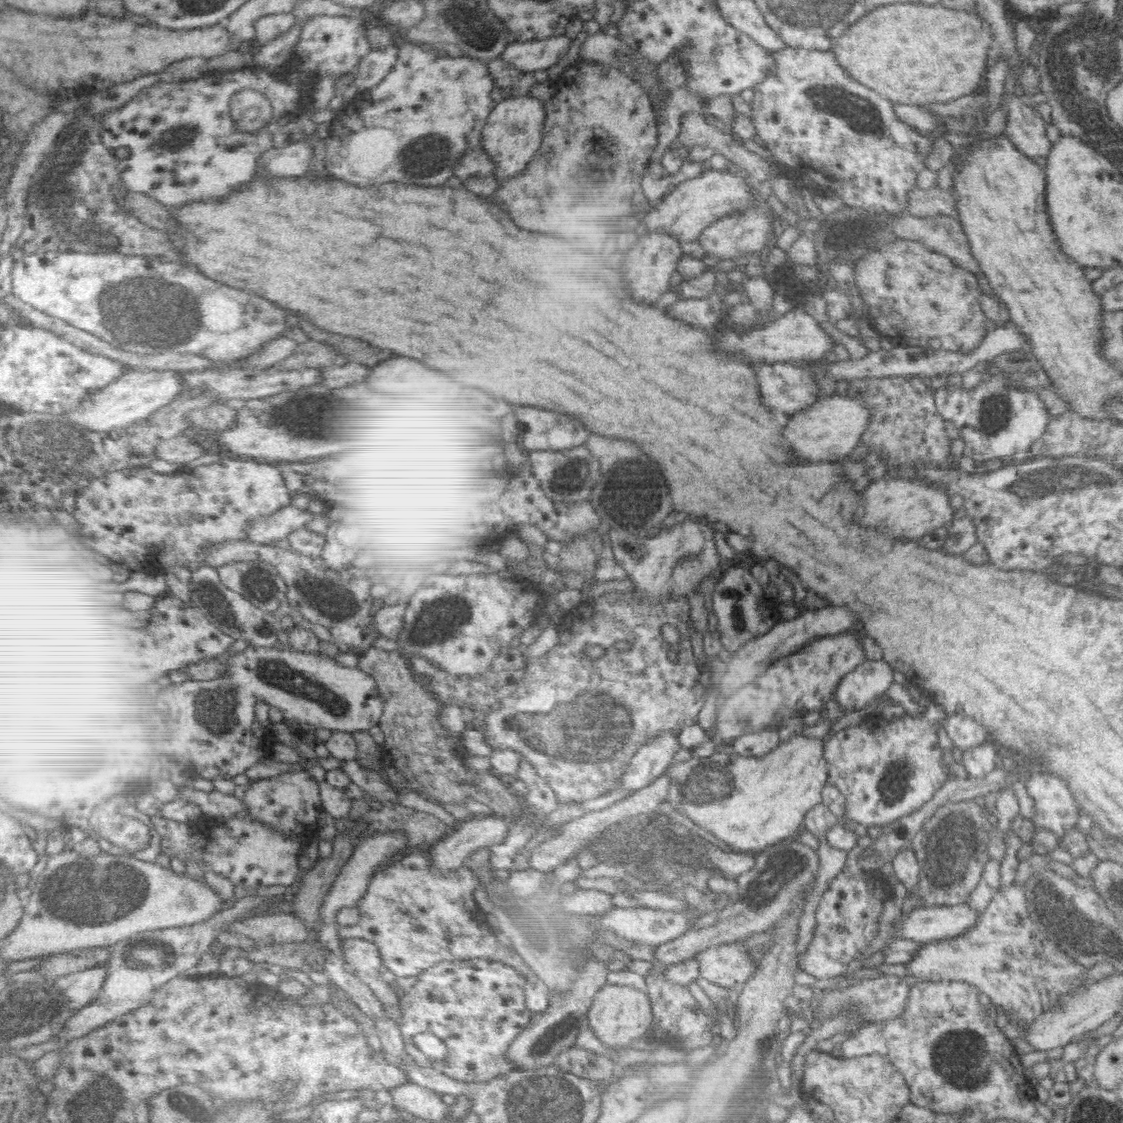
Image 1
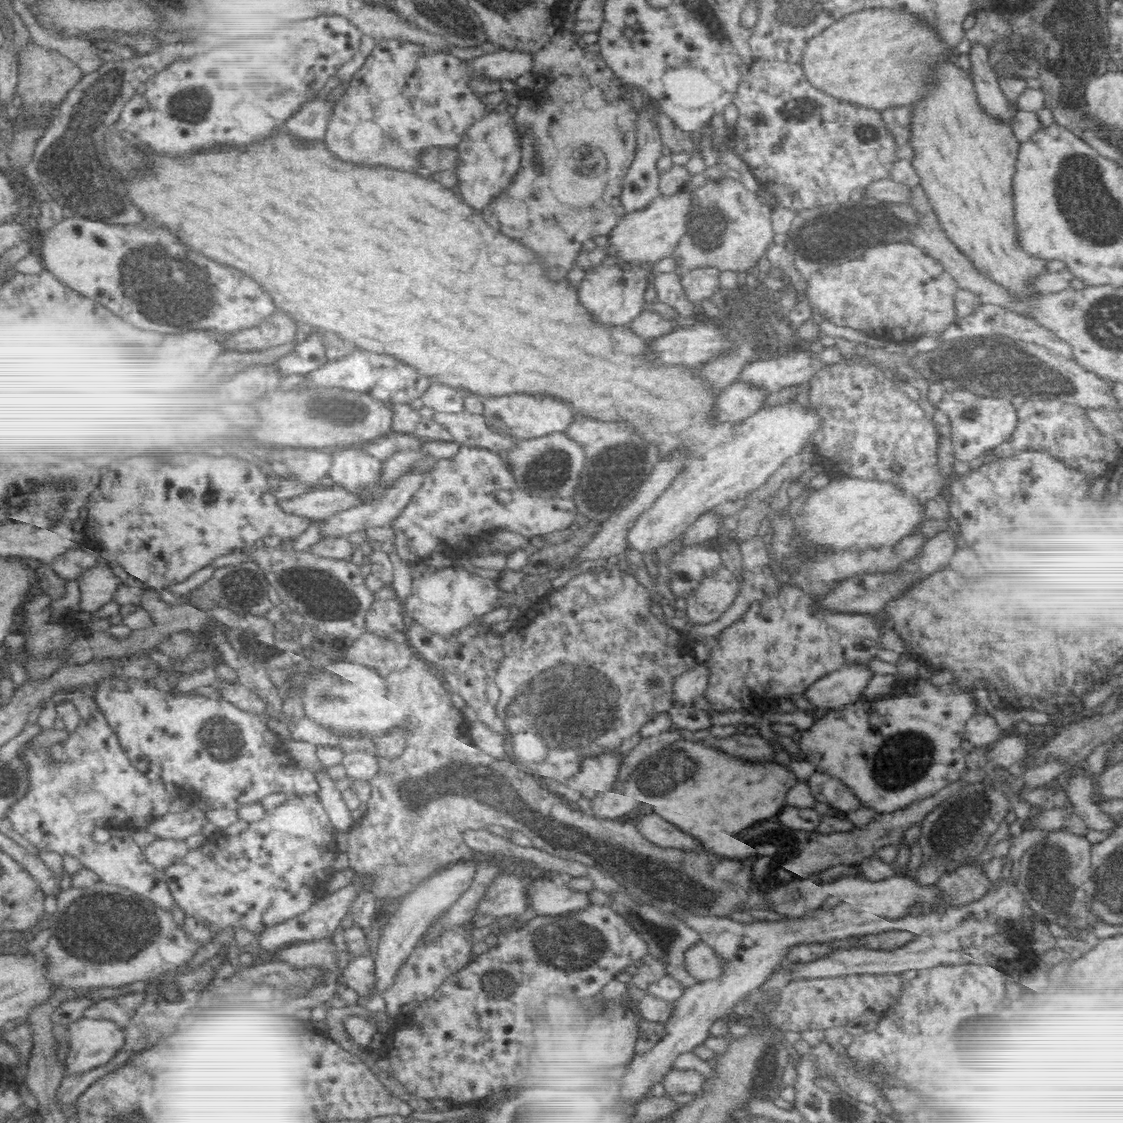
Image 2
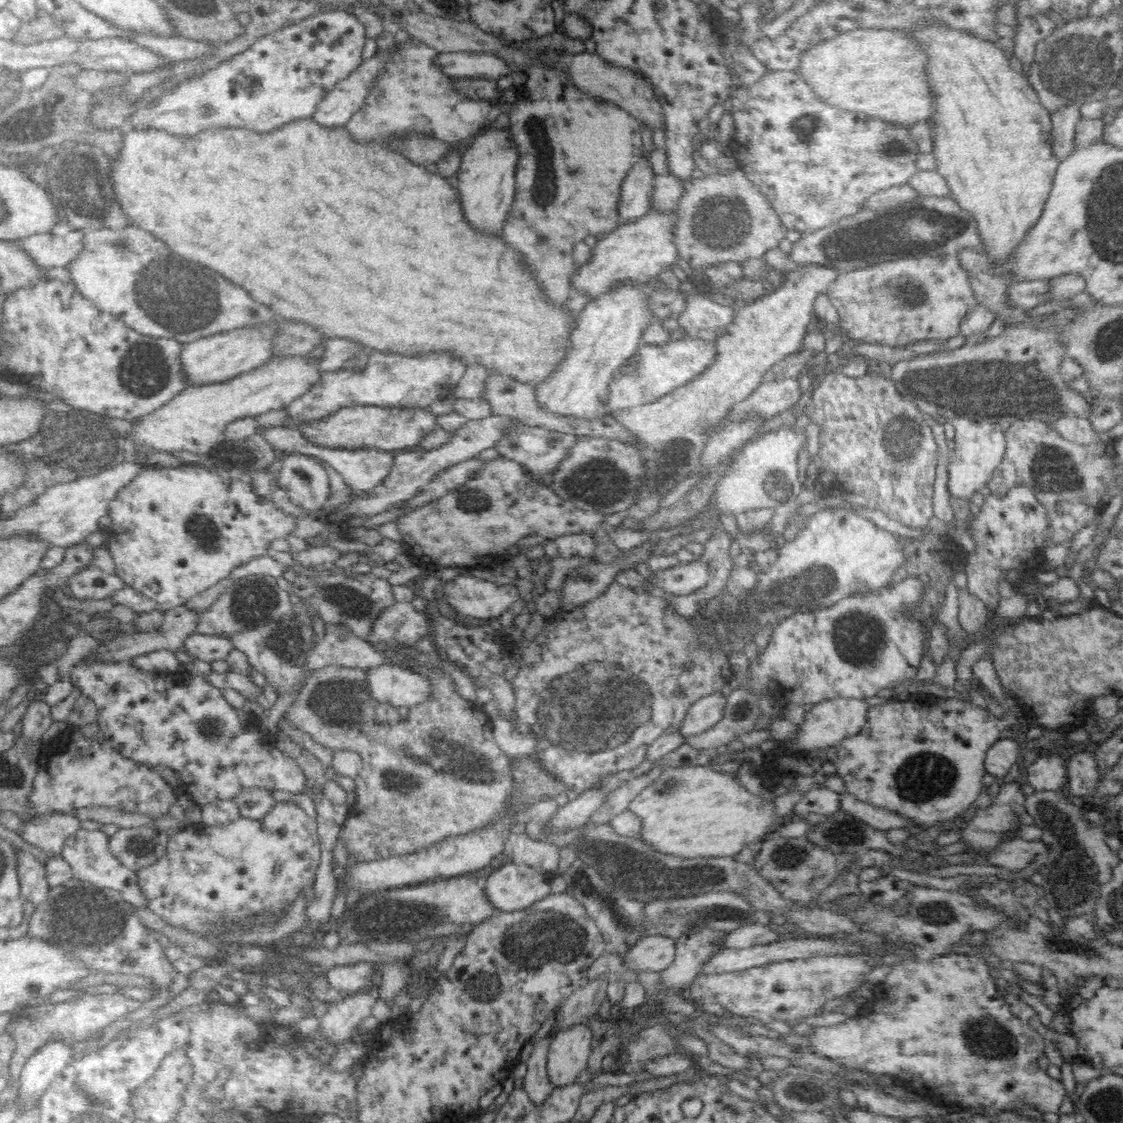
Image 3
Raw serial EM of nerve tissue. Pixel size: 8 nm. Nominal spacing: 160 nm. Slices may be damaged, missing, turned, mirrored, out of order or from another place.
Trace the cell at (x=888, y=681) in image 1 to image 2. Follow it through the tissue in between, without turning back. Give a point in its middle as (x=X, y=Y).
(x=847, y=685)

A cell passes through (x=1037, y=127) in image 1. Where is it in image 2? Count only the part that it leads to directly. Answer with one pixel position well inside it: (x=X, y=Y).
(x=986, y=81)

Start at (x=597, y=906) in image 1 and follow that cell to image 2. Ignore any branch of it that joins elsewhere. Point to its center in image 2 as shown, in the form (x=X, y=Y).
(x=547, y=897)

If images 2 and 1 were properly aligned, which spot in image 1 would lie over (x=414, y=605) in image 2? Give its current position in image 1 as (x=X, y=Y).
(x=425, y=615)

